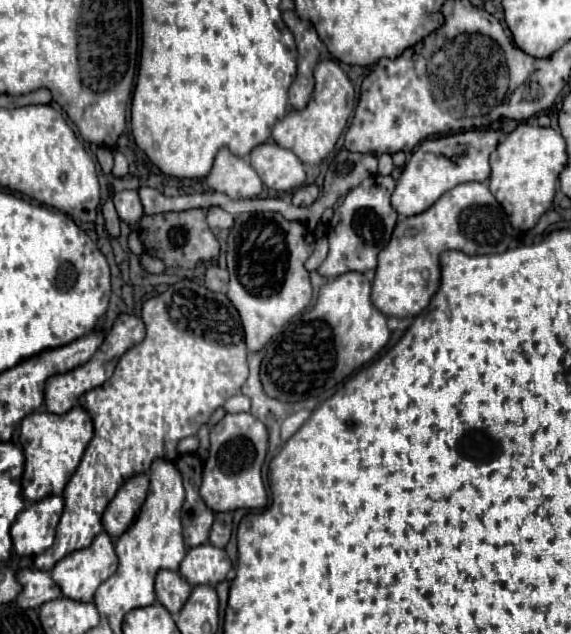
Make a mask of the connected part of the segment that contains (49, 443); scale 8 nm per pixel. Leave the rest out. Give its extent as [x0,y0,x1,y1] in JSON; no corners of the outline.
[20,407,94,501]

